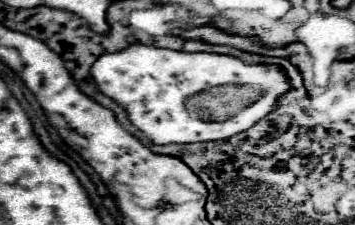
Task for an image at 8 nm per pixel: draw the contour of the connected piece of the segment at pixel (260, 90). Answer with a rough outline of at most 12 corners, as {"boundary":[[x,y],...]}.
{"boundary":[[147,45],[99,91],[157,145],[217,141],[291,89],[281,65]]}

